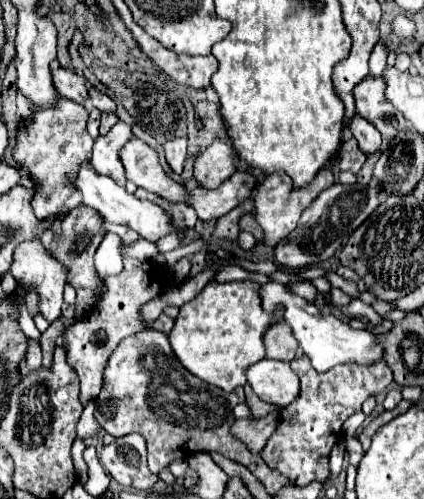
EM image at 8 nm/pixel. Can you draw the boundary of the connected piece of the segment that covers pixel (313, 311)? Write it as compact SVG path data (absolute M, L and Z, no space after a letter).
M280 283L262 285L260 295L262 295L262 307L268 309L268 311L272 311L280 303L284 305L284 321L292 327L294 337L298 339L302 351L308 355L308 359L312 361L312 365L314 365L314 369L318 373L328 371L334 365L344 365L344 363L372 365L374 361L384 359L382 345L378 345L378 339L376 339L376 335L372 331L368 331L368 329L360 329L360 331L352 329L350 325L340 321L330 311L322 311L316 305L308 305L302 297L290 293L284 285L280 285Z

